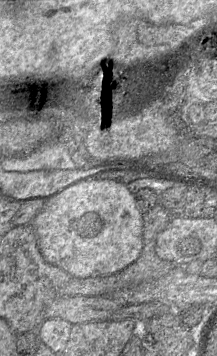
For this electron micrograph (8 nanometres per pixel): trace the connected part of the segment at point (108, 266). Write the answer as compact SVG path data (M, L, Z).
M89 177L79 180L45 199L42 210L31 221L44 260L56 265L71 277L88 278L116 274L132 264L143 247L143 214L127 184Z

